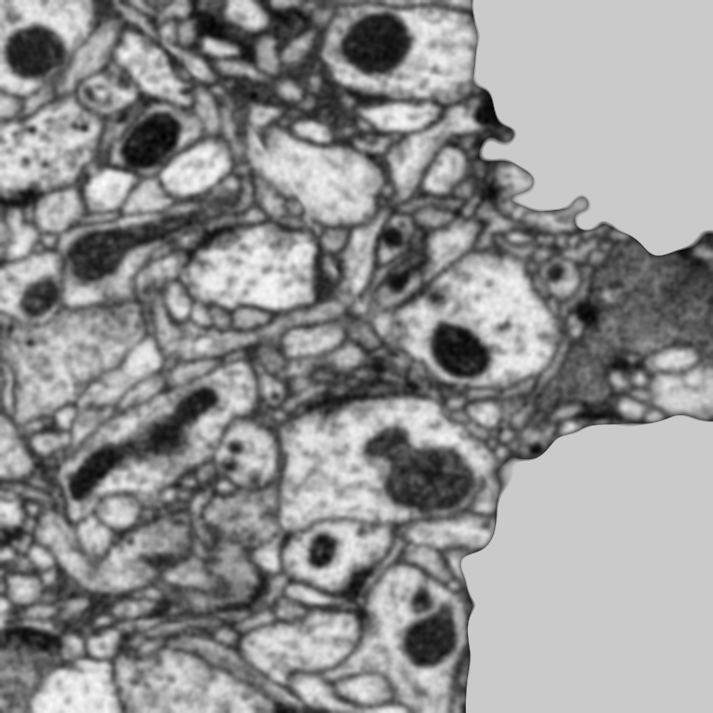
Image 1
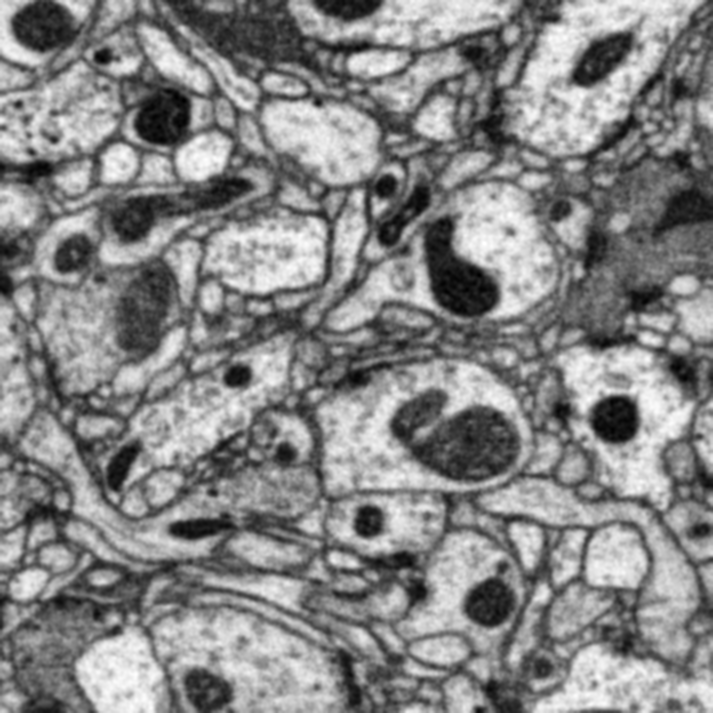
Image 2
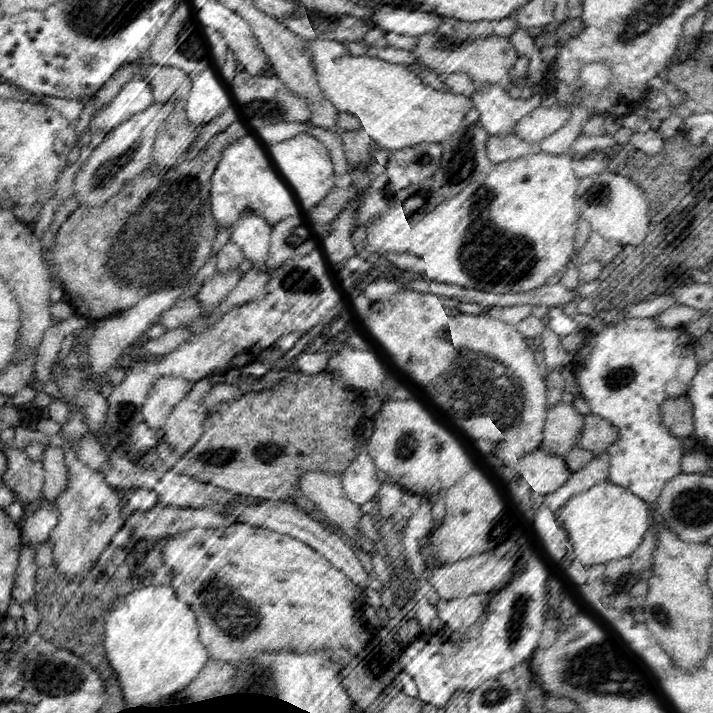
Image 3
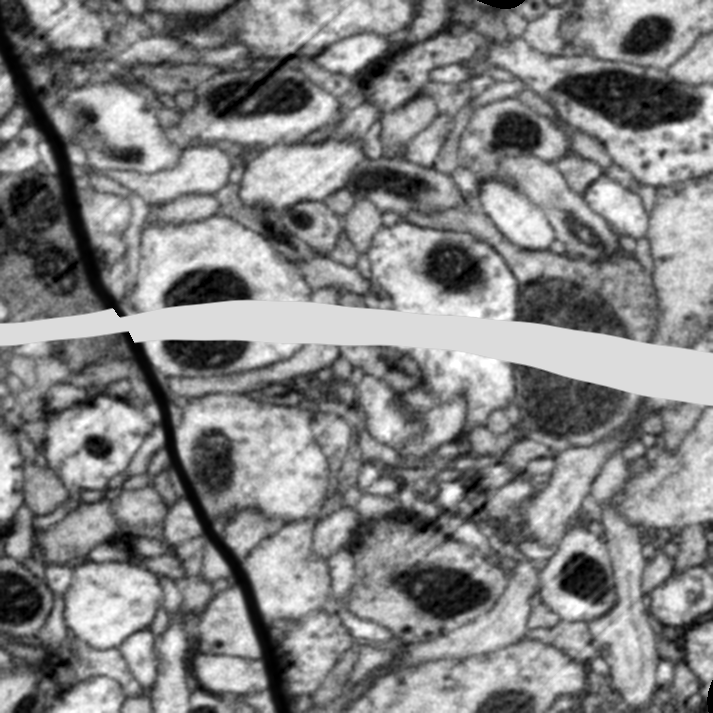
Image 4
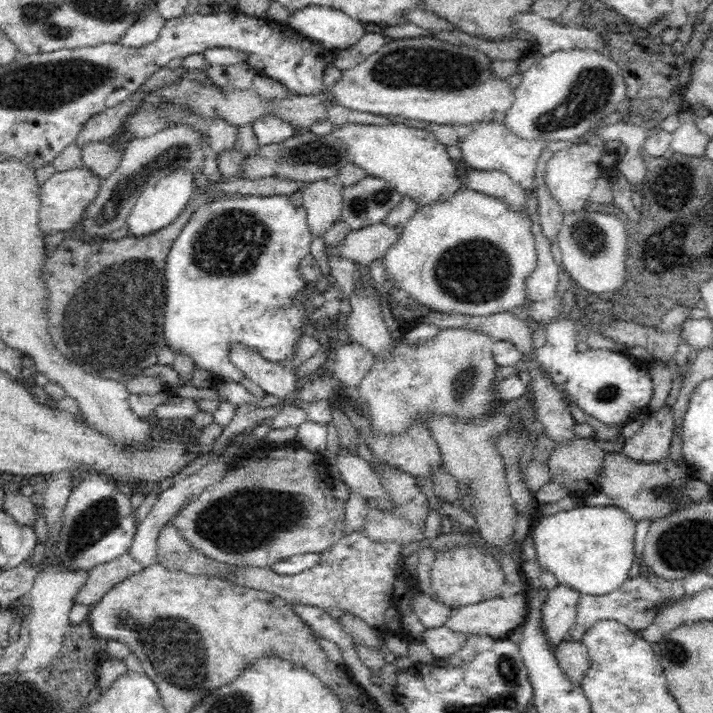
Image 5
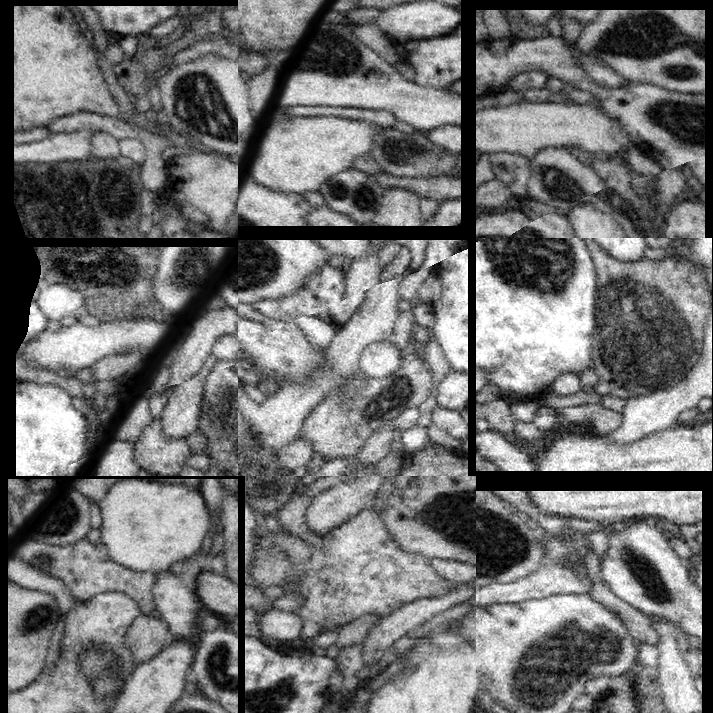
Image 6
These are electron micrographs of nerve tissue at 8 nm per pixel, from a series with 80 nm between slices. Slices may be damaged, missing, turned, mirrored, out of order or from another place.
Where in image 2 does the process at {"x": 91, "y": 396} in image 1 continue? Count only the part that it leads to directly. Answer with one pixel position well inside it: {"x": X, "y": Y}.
{"x": 132, "y": 378}

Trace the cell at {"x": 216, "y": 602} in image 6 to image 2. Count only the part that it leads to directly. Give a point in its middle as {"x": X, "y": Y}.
{"x": 446, "y": 651}

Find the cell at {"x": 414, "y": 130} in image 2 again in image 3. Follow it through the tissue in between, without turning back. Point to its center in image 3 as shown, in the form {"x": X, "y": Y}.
{"x": 494, "y": 110}

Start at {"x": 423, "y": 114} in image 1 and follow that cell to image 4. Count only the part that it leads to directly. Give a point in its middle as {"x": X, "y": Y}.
{"x": 352, "y": 56}

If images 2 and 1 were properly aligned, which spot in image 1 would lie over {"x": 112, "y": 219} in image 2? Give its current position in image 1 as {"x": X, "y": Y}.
{"x": 86, "y": 250}

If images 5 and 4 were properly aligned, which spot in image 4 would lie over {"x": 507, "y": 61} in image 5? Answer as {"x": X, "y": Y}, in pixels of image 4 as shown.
{"x": 171, "y": 87}

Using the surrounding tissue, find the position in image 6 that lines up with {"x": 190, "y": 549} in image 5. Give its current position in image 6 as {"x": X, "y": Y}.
{"x": 533, "y": 577}

